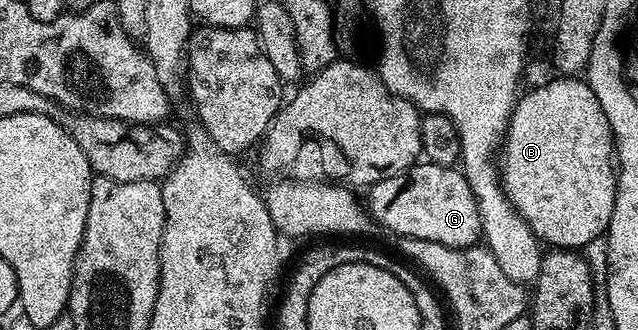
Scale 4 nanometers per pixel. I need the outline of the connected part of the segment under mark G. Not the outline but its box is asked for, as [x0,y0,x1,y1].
[367,160,482,246]

